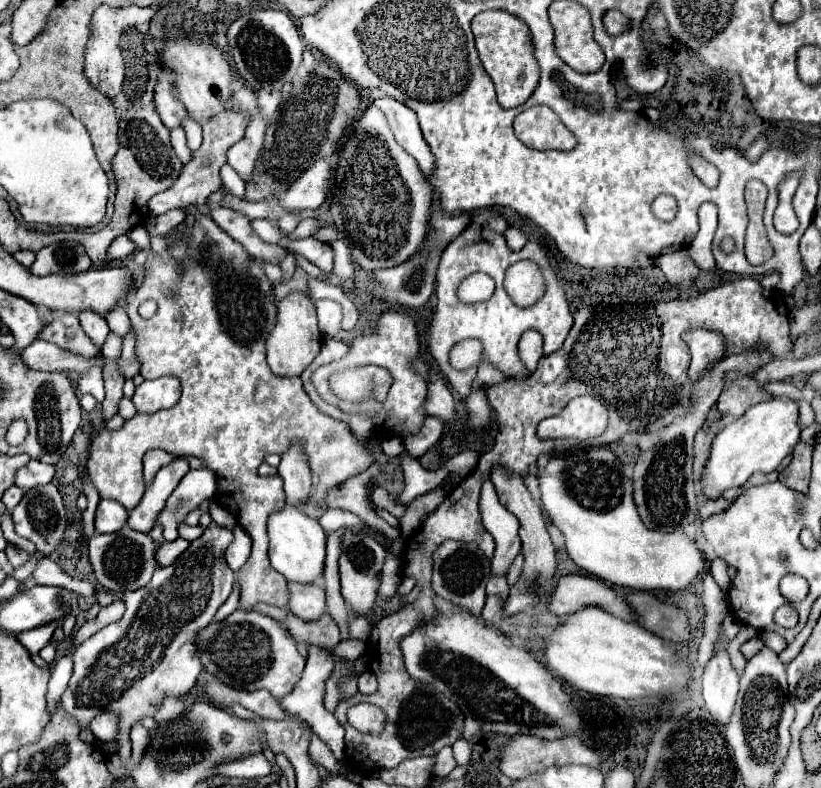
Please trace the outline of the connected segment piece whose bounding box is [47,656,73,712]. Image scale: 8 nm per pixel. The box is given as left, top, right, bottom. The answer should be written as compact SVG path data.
M63 656L51 666L51 680L49 680L49 692L47 692L47 702L49 702L49 712L55 710L55 706L61 700L63 690L67 688L67 682L73 672L73 658Z

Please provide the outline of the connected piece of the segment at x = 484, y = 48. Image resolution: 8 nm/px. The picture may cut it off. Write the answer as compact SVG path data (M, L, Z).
M487 10L473 18L471 28L475 34L475 44L477 44L483 68L495 84L499 104L507 110L521 106L533 94L540 76L539 66L533 56L531 34L527 26L519 18L503 10Z

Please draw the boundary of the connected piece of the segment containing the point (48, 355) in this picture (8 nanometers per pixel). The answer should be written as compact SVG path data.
M35 340L31 346L27 346L21 352L21 360L33 368L33 370L43 370L43 372L53 372L53 370L63 370L63 372L77 372L83 374L91 366L105 366L105 360L101 354L93 358L83 358L79 354L73 354L69 350L63 350L61 346L55 346L45 340Z

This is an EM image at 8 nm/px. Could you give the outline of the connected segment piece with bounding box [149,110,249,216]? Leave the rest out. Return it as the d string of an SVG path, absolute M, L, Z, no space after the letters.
M223 110L215 118L205 122L203 124L203 146L201 146L201 150L197 150L193 154L191 162L187 166L183 166L183 172L179 174L179 178L175 180L175 184L169 190L159 192L155 198L151 198L151 204L149 204L151 214L153 216L165 214L167 210L183 208L187 204L195 204L195 206L207 204L207 198L223 186L219 170L225 164L225 154L235 142L239 142L245 136L247 124L249 124L249 116L245 112L235 112L235 110Z

